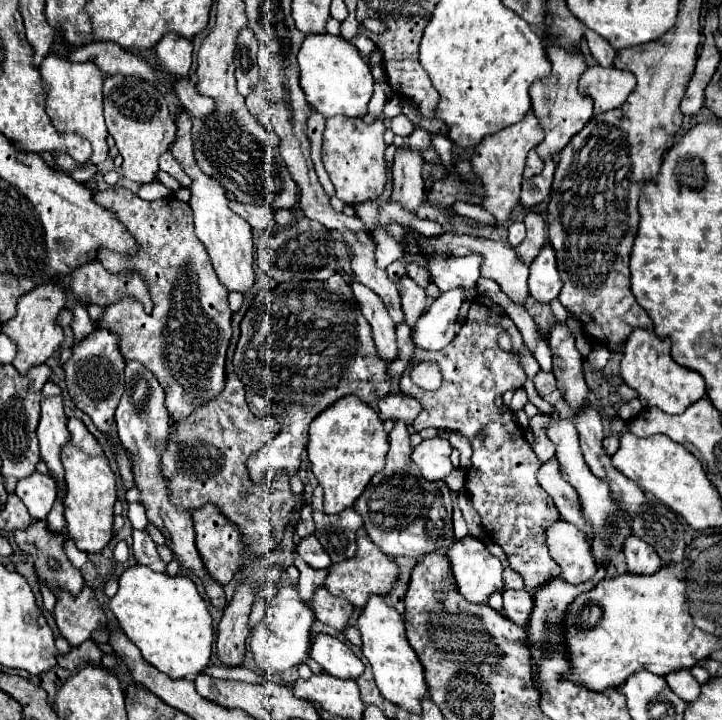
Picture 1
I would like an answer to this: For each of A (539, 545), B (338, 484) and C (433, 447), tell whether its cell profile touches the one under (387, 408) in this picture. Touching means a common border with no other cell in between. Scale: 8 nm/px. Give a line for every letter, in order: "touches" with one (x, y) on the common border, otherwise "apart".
A: touches (417, 399)
B: touches (378, 413)
C: apart

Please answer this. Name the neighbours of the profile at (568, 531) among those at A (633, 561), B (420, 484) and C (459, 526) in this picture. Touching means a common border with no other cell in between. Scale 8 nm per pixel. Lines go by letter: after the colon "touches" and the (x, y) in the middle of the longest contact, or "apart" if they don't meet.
A: apart
B: apart
C: apart

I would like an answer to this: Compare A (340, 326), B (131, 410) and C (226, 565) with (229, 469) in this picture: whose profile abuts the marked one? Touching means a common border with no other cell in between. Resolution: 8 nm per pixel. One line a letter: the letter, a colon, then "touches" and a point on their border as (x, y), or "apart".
A: touches (259, 416)
B: touches (165, 478)
C: touches (224, 518)

